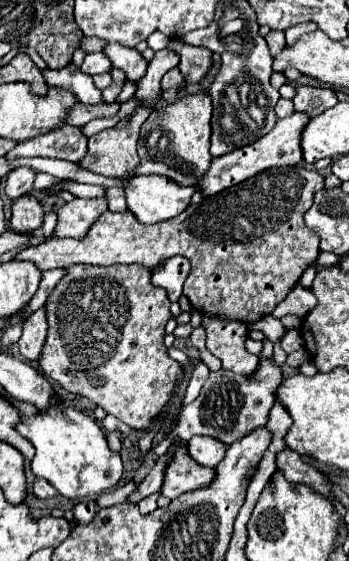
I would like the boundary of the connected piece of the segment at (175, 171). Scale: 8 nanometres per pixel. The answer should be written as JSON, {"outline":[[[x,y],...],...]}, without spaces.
{"outline":[[[197,93],[151,111],[141,127],[139,139],[139,167],[135,175],[163,175],[179,185],[197,185],[211,163],[209,137],[211,137],[211,97]]]}

